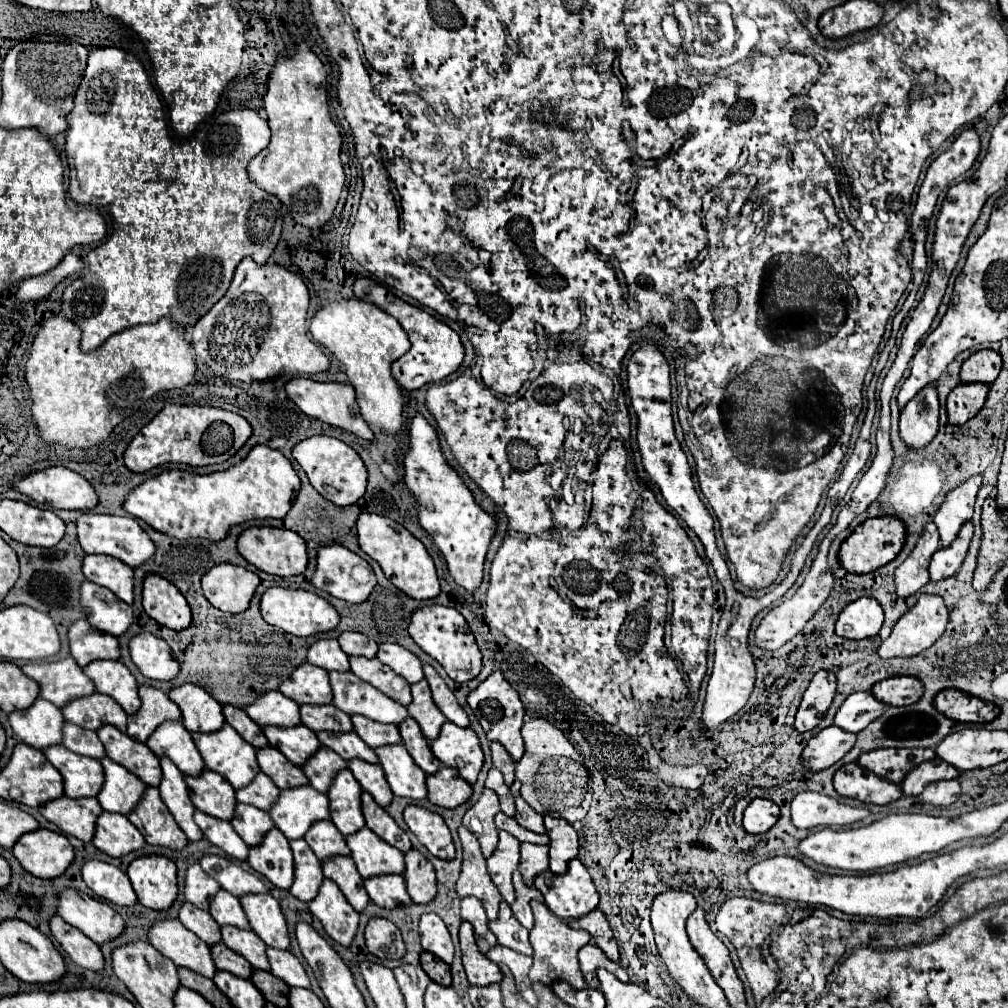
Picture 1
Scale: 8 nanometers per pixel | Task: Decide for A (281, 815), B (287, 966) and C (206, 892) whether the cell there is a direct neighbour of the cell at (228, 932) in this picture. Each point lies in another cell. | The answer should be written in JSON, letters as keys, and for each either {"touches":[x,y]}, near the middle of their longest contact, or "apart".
{"A":"apart","B":{"touches":[267,958]},"C":"apart"}

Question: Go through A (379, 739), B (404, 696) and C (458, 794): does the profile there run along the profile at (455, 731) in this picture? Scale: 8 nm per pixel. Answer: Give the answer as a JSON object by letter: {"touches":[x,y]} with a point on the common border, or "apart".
{"A":"apart","B":"apart","C":{"touches":[458,773]}}

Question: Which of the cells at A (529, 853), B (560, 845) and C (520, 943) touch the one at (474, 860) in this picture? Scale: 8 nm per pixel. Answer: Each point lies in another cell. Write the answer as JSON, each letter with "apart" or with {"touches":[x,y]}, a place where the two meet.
{"A":"apart","B":"apart","C":{"touches":[497,912]}}

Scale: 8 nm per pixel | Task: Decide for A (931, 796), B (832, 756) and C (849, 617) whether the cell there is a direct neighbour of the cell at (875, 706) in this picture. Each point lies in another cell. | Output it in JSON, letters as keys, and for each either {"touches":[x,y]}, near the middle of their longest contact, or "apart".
{"A":"apart","B":{"touches":[844,729]},"C":"apart"}

